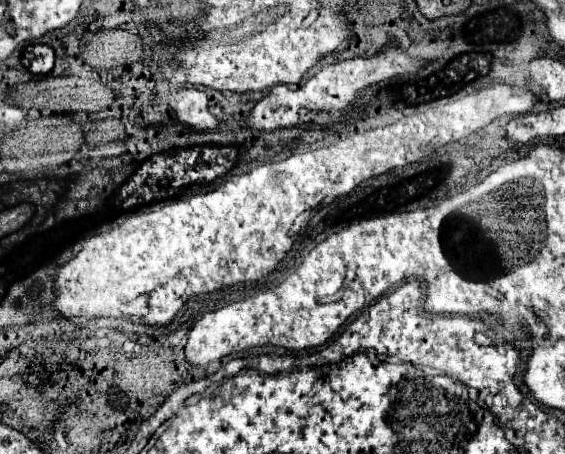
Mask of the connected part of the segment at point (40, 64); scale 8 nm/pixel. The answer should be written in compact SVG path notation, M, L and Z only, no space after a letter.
M29 45L23 49L23 65L37 75L51 73L55 65L55 51L49 45Z

